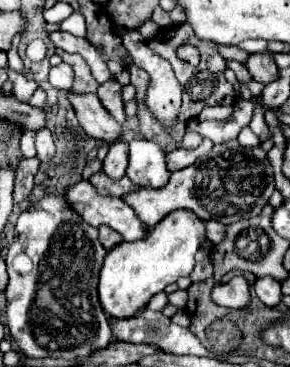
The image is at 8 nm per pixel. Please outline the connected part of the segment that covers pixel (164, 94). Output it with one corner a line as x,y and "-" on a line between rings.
127,30
127,34
123,36
123,46
129,50
133,64
150,76
146,106
161,122
173,122
181,108
183,90
173,74
171,64
149,50
139,32

